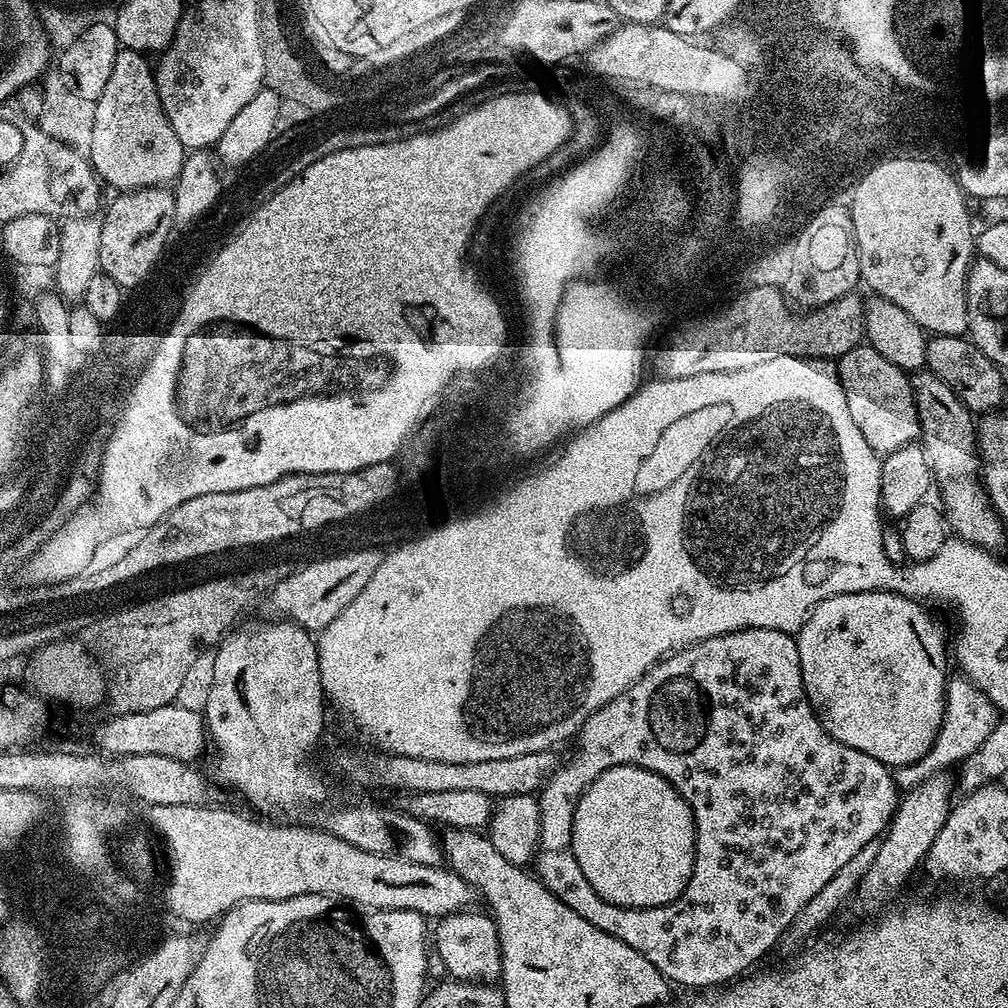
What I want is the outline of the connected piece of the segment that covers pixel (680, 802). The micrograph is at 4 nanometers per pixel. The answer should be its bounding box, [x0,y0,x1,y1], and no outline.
[570,764,696,908]

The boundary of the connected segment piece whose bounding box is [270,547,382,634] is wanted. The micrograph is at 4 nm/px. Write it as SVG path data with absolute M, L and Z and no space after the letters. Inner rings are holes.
M369 547L358 548L349 555L327 554L321 560L312 560L305 568L297 567L290 576L272 587L272 608L280 612L276 614L313 634L323 633L324 628L330 626L330 622L334 622L358 594L362 594L362 586L374 578L374 570L378 570L381 559L381 553L375 547Z

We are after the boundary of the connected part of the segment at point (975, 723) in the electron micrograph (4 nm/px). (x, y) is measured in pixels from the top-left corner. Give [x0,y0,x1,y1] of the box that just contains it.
[893,677,999,791]

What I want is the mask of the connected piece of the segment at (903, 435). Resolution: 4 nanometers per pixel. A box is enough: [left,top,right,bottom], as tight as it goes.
[835,342,921,454]

